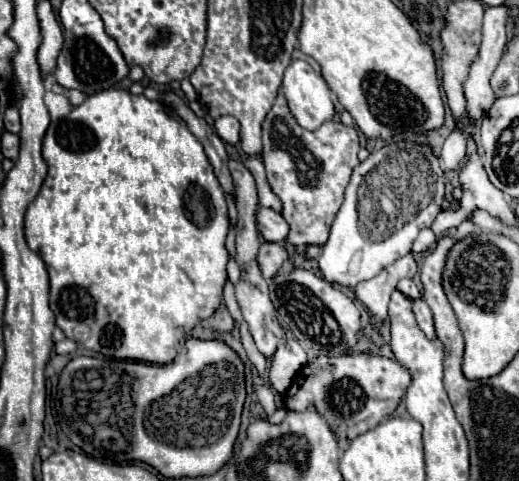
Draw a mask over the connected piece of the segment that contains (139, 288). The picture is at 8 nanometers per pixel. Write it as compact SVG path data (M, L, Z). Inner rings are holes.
M102 90L88 96L66 118L56 120L48 126L42 142L42 158L48 164L48 176L36 200L28 206L26 242L30 250L40 254L46 264L50 276L50 310L54 312L56 326L66 334L66 338L74 340L76 344L82 344L84 348L110 358L130 358L152 364L172 362L176 356L176 344L186 338L186 332L190 332L202 318L212 316L220 306L222 288L226 282L228 252L224 248L224 240L228 234L228 210L224 202L224 190L214 176L212 164L208 162L202 144L186 128L182 118L176 116L176 112L166 104L148 100L142 94L134 96L128 90Z

